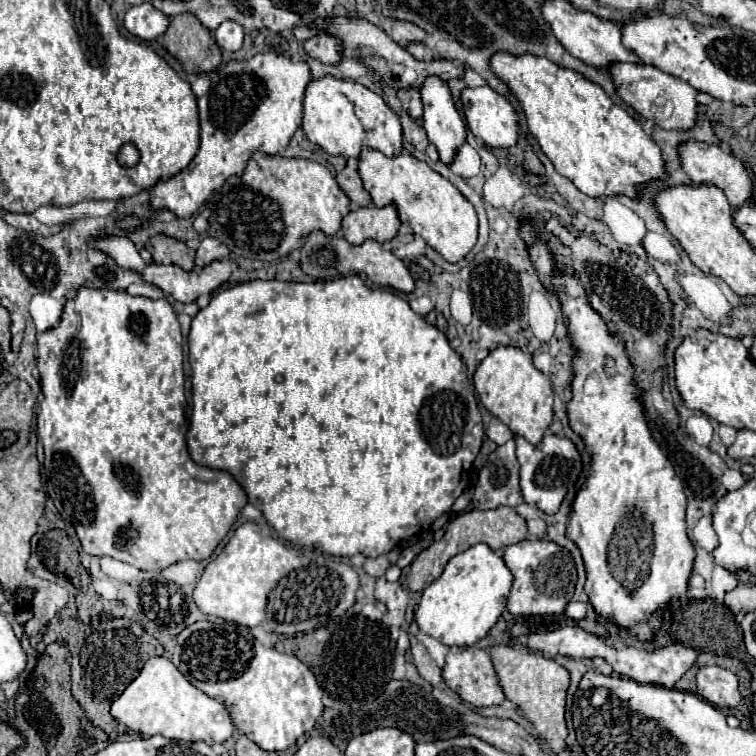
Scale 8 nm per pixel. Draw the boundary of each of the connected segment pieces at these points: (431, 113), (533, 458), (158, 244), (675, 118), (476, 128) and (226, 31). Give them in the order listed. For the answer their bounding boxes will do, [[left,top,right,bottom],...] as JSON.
[[420,77,466,165],[514,433,582,515],[148,235,194,271],[608,63,696,129],[460,85,518,147],[212,21,244,51]]

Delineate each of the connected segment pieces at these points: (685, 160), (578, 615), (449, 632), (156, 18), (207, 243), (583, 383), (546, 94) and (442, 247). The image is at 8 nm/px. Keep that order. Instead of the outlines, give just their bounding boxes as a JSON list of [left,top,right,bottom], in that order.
[[678,141,752,207],[566,603,586,619],[414,543,514,647],[124,3,170,41],[196,237,228,267],[522,223,694,641],[490,51,666,199],[358,149,478,263]]

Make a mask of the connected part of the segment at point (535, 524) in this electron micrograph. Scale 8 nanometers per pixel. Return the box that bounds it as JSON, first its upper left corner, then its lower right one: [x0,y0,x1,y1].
[527,520,546,539]

